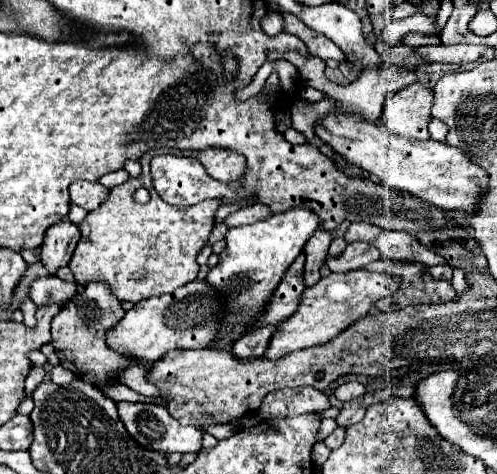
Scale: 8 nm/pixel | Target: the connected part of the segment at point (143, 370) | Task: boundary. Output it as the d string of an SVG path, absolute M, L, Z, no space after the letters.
M137 364L133 368L125 368L123 376L119 378L123 384L127 384L131 390L147 396L147 398L153 398L153 396L161 396L161 390L147 380L147 374L149 374L149 368L151 364Z

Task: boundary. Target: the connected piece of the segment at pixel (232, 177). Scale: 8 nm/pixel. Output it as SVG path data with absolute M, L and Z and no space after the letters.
M219 148L215 150L205 150L205 152L181 152L181 150L173 150L173 154L179 156L189 156L189 158L197 158L203 168L207 170L207 174L223 184L233 184L243 180L245 176L245 168L247 162L241 154L235 152L223 152Z

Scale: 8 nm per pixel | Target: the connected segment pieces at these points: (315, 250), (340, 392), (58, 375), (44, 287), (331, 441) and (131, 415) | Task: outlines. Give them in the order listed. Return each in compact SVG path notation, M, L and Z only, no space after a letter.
M317 230L313 232L313 236L309 238L309 242L305 244L305 284L313 286L319 280L319 268L323 266L327 252L329 252L329 244L331 244L331 234L327 230Z
M343 382L335 388L335 396L341 402L353 400L353 396L361 396L361 394L365 394L365 386L359 382Z
M57 366L57 368L51 370L51 380L53 380L57 386L65 386L65 384L69 384L73 378L75 378L75 374L69 372L69 370L65 370L63 366Z
M45 276L37 278L29 286L29 298L35 304L53 304L53 302L65 302L73 298L77 292L73 282L63 282L57 276Z
M337 426L323 442L333 450L333 448L337 448L337 446L341 446L343 444L343 438L345 438L345 428L341 428L341 426Z
M117 402L119 418L125 424L125 428L131 432L131 436L145 448L153 448L157 452L173 454L173 452L199 452L203 442L203 430L195 426L183 426L179 424L165 406L153 404L153 402Z

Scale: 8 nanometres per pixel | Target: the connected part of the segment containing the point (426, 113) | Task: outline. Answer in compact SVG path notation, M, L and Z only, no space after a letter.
M415 82L389 96L383 110L383 124L397 136L411 140L429 140L427 124L431 120L433 90Z

